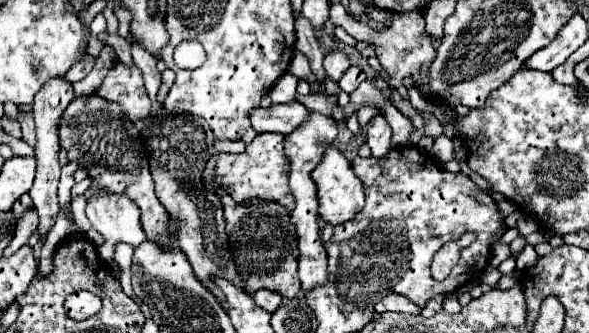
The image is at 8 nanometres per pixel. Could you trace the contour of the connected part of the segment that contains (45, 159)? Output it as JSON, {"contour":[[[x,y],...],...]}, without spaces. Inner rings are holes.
{"contour":[[[62,76],[58,80],[48,80],[48,84],[44,84],[44,88],[40,88],[40,92],[34,98],[32,104],[32,114],[36,120],[36,146],[34,146],[34,156],[38,160],[38,172],[36,172],[36,180],[34,186],[30,190],[34,208],[40,216],[40,224],[38,224],[38,234],[40,240],[46,240],[46,234],[50,232],[50,228],[54,226],[54,220],[60,212],[58,208],[58,178],[60,178],[60,160],[58,160],[58,152],[60,152],[60,138],[58,138],[58,126],[60,126],[60,118],[62,112],[66,110],[68,102],[72,100],[72,84],[66,82]]]}

